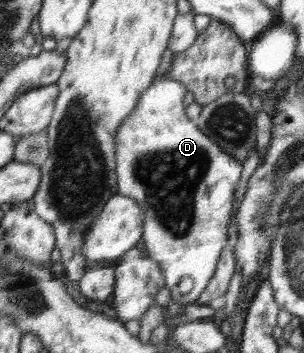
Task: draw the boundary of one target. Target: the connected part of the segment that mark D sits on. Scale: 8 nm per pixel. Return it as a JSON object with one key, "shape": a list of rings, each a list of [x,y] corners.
{"shape":[[[169,77],[156,79],[141,93],[131,114],[115,132],[118,194],[133,197],[141,205],[146,253],[161,267],[165,286],[173,297],[173,307],[197,302],[212,279],[220,254],[228,246],[231,211],[243,170],[239,159],[225,153],[185,116],[183,98],[187,92],[180,81]]]}

